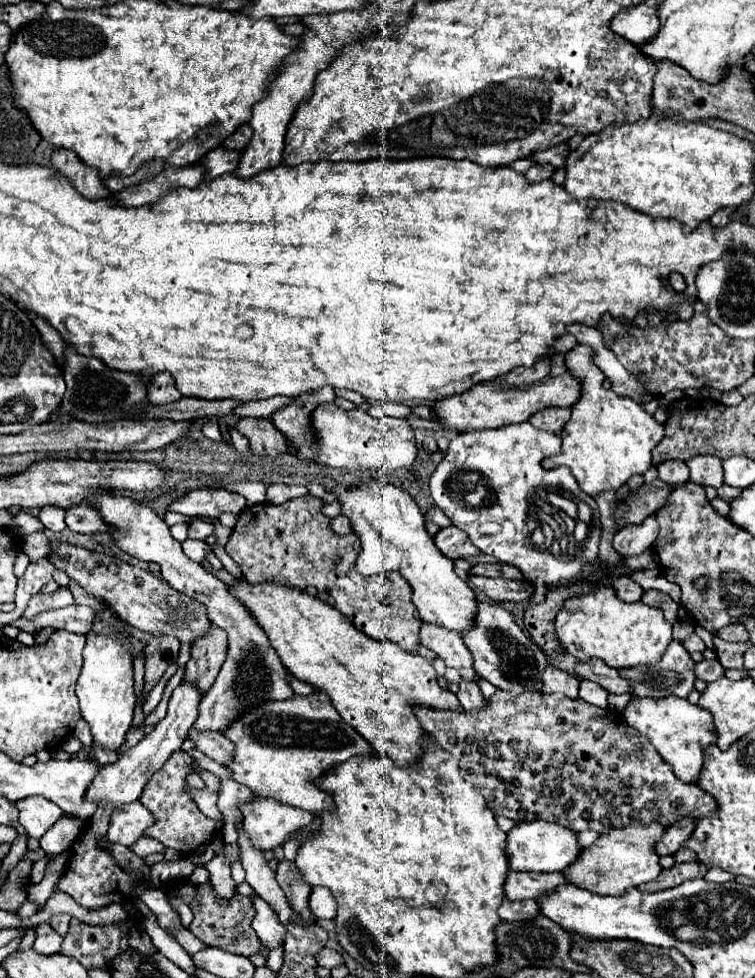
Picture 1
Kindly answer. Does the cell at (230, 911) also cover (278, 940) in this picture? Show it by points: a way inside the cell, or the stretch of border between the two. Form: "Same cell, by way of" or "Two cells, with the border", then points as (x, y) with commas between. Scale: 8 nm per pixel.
Two cells, with the border (252, 898), (256, 910), (252, 927), (258, 934), (263, 946)

